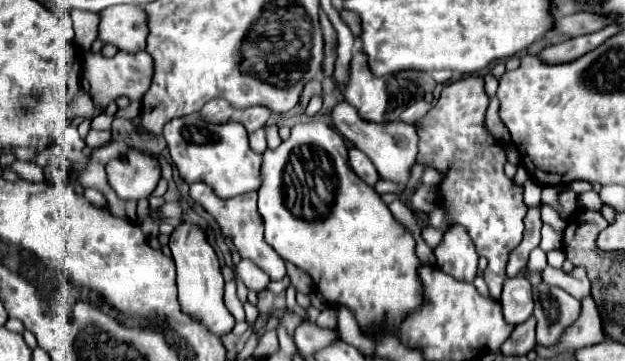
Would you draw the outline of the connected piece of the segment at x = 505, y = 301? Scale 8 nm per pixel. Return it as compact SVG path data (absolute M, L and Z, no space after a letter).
M523 275L505 279L499 303L503 307L503 315L507 323L519 325L527 321L533 315L533 297L531 297L529 281Z

